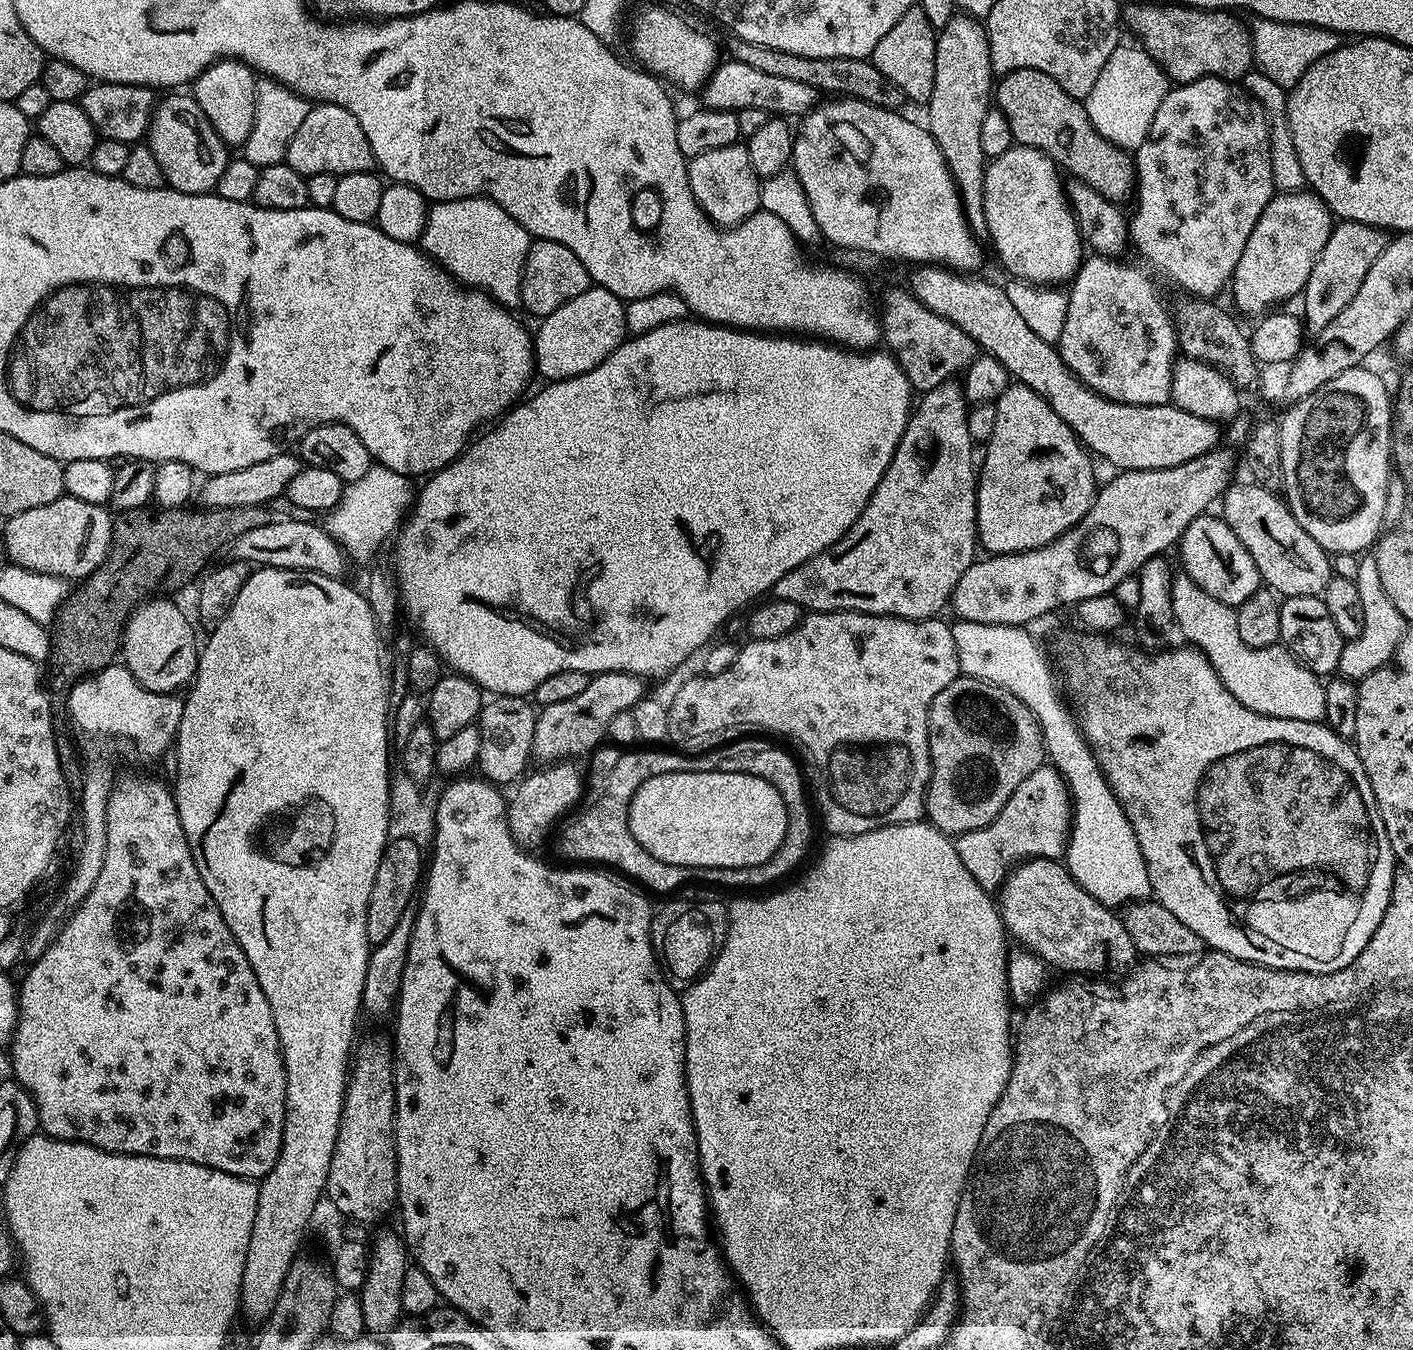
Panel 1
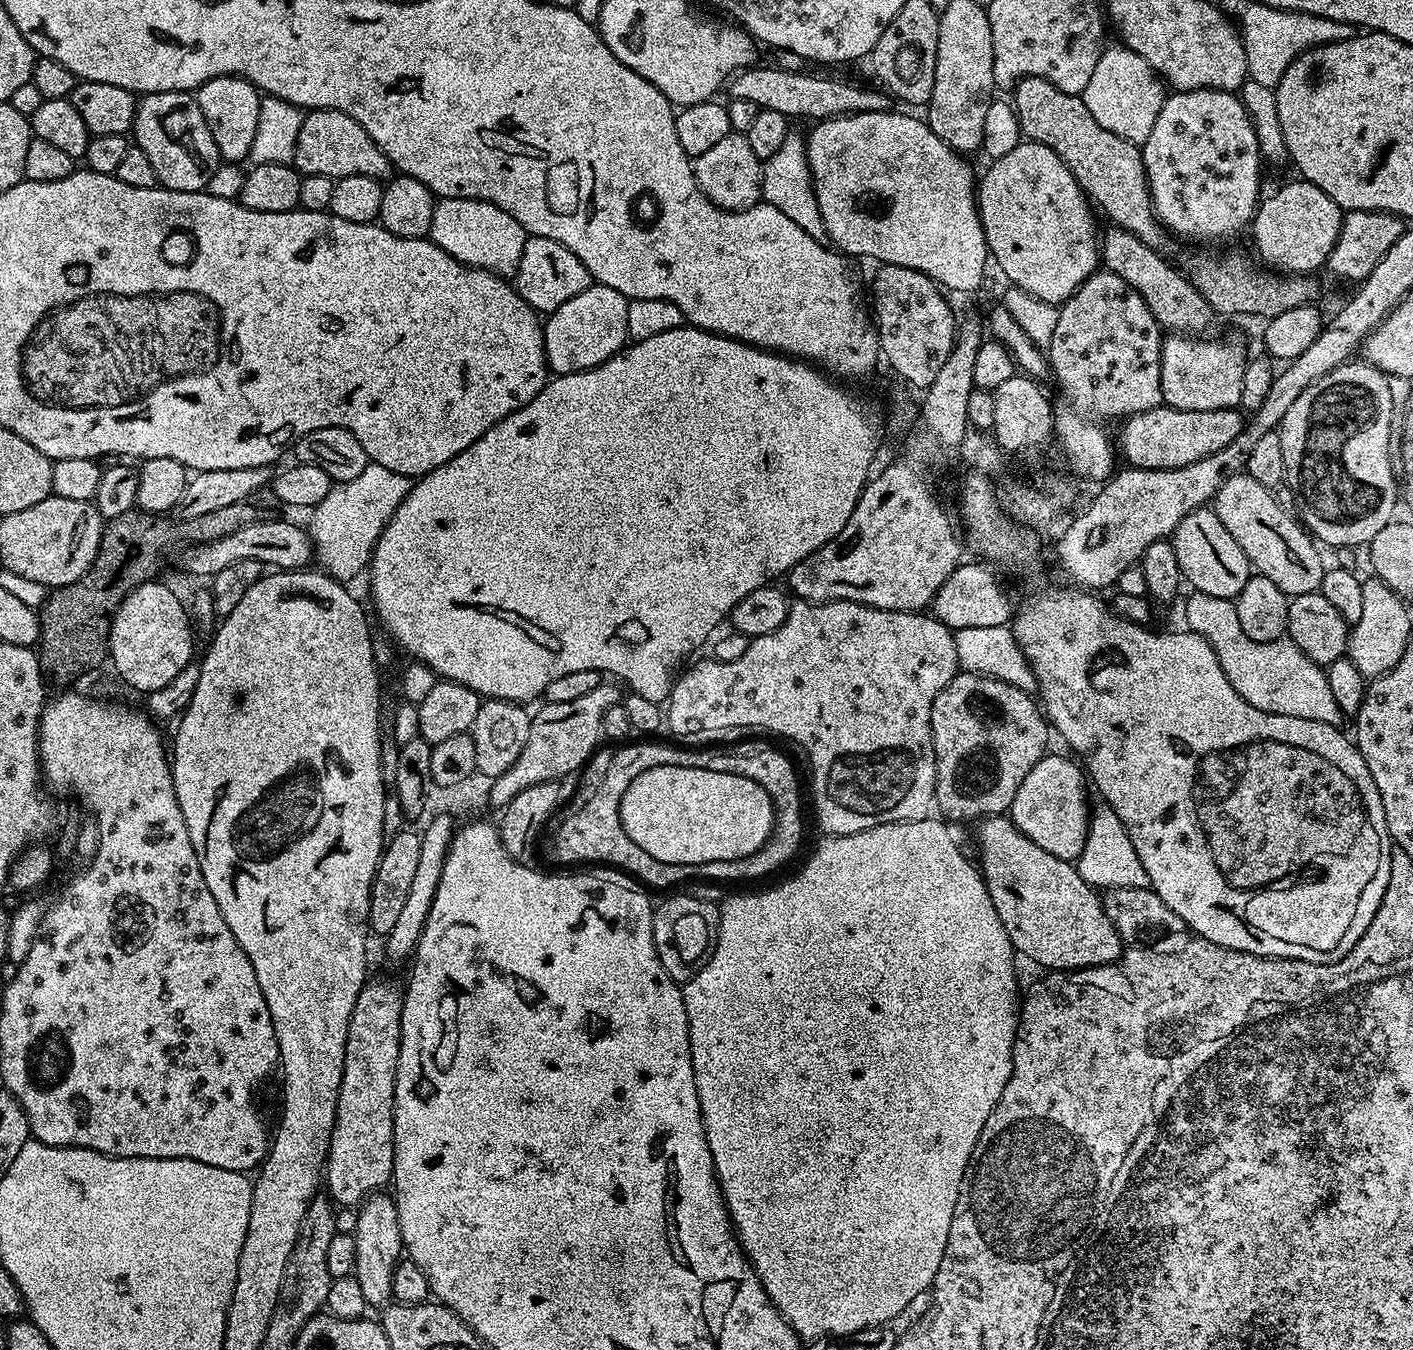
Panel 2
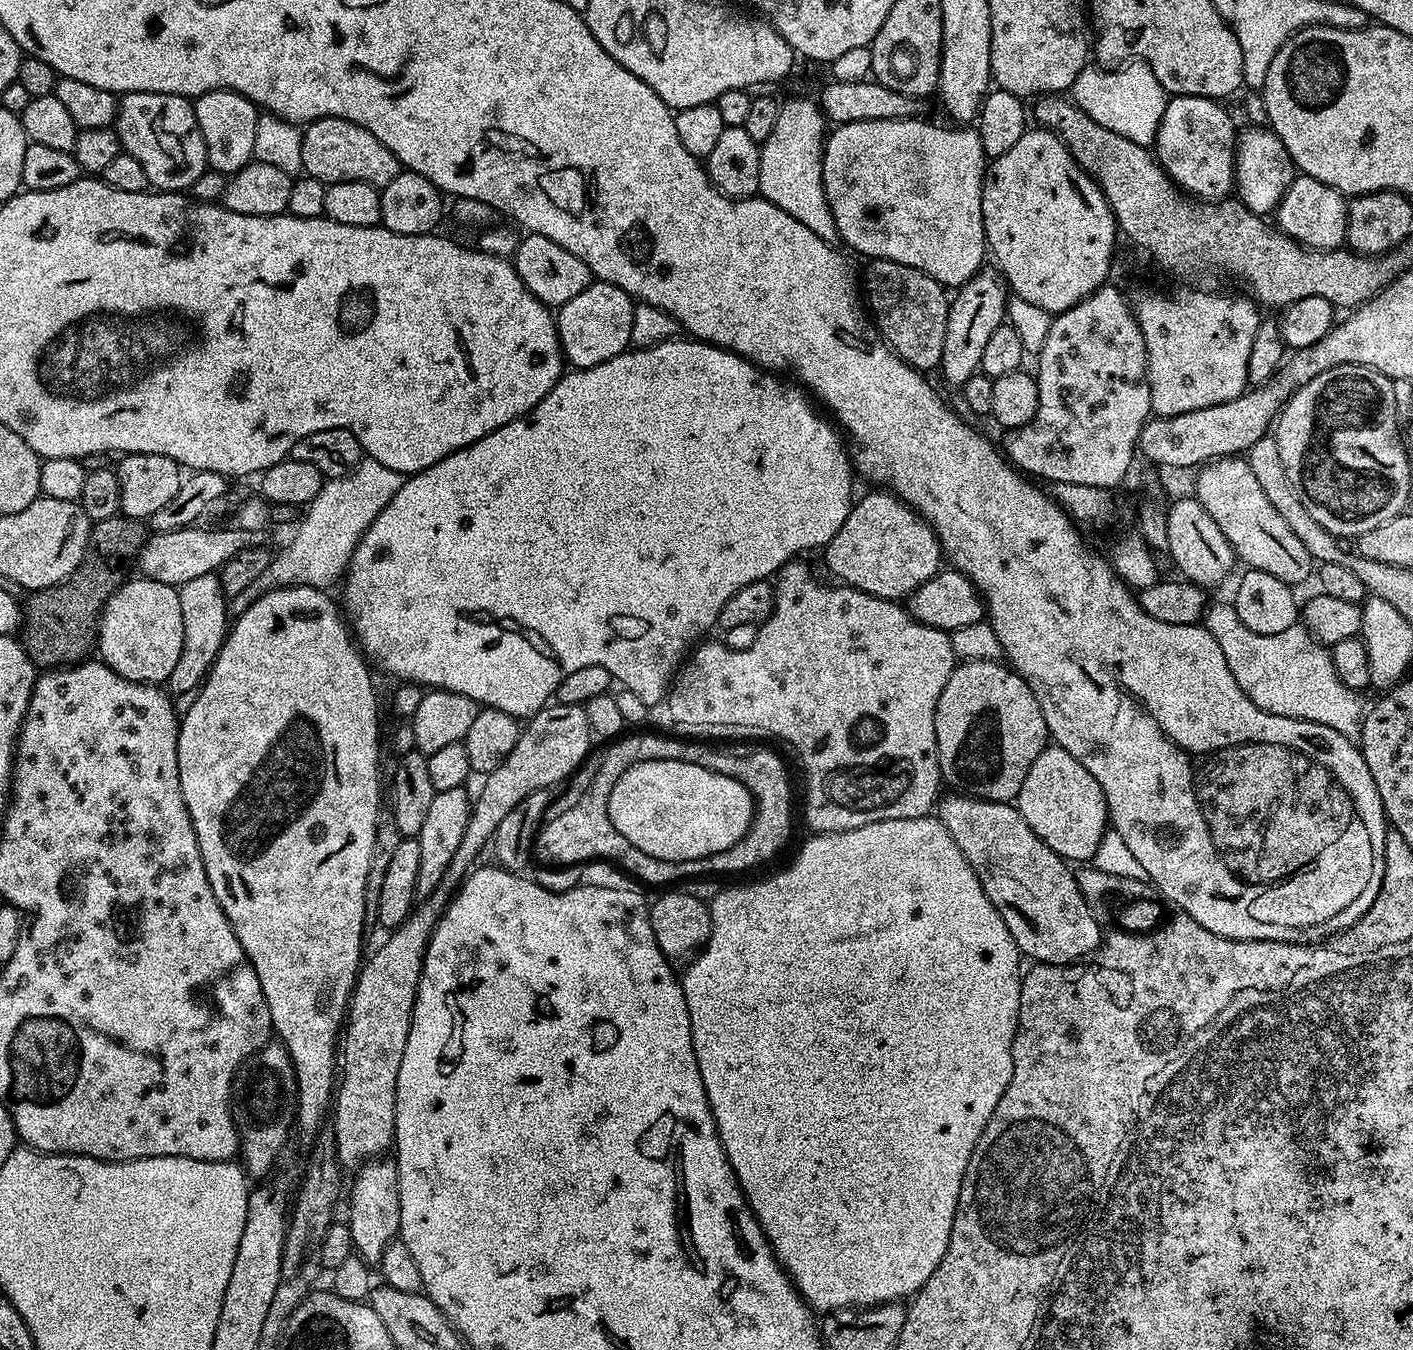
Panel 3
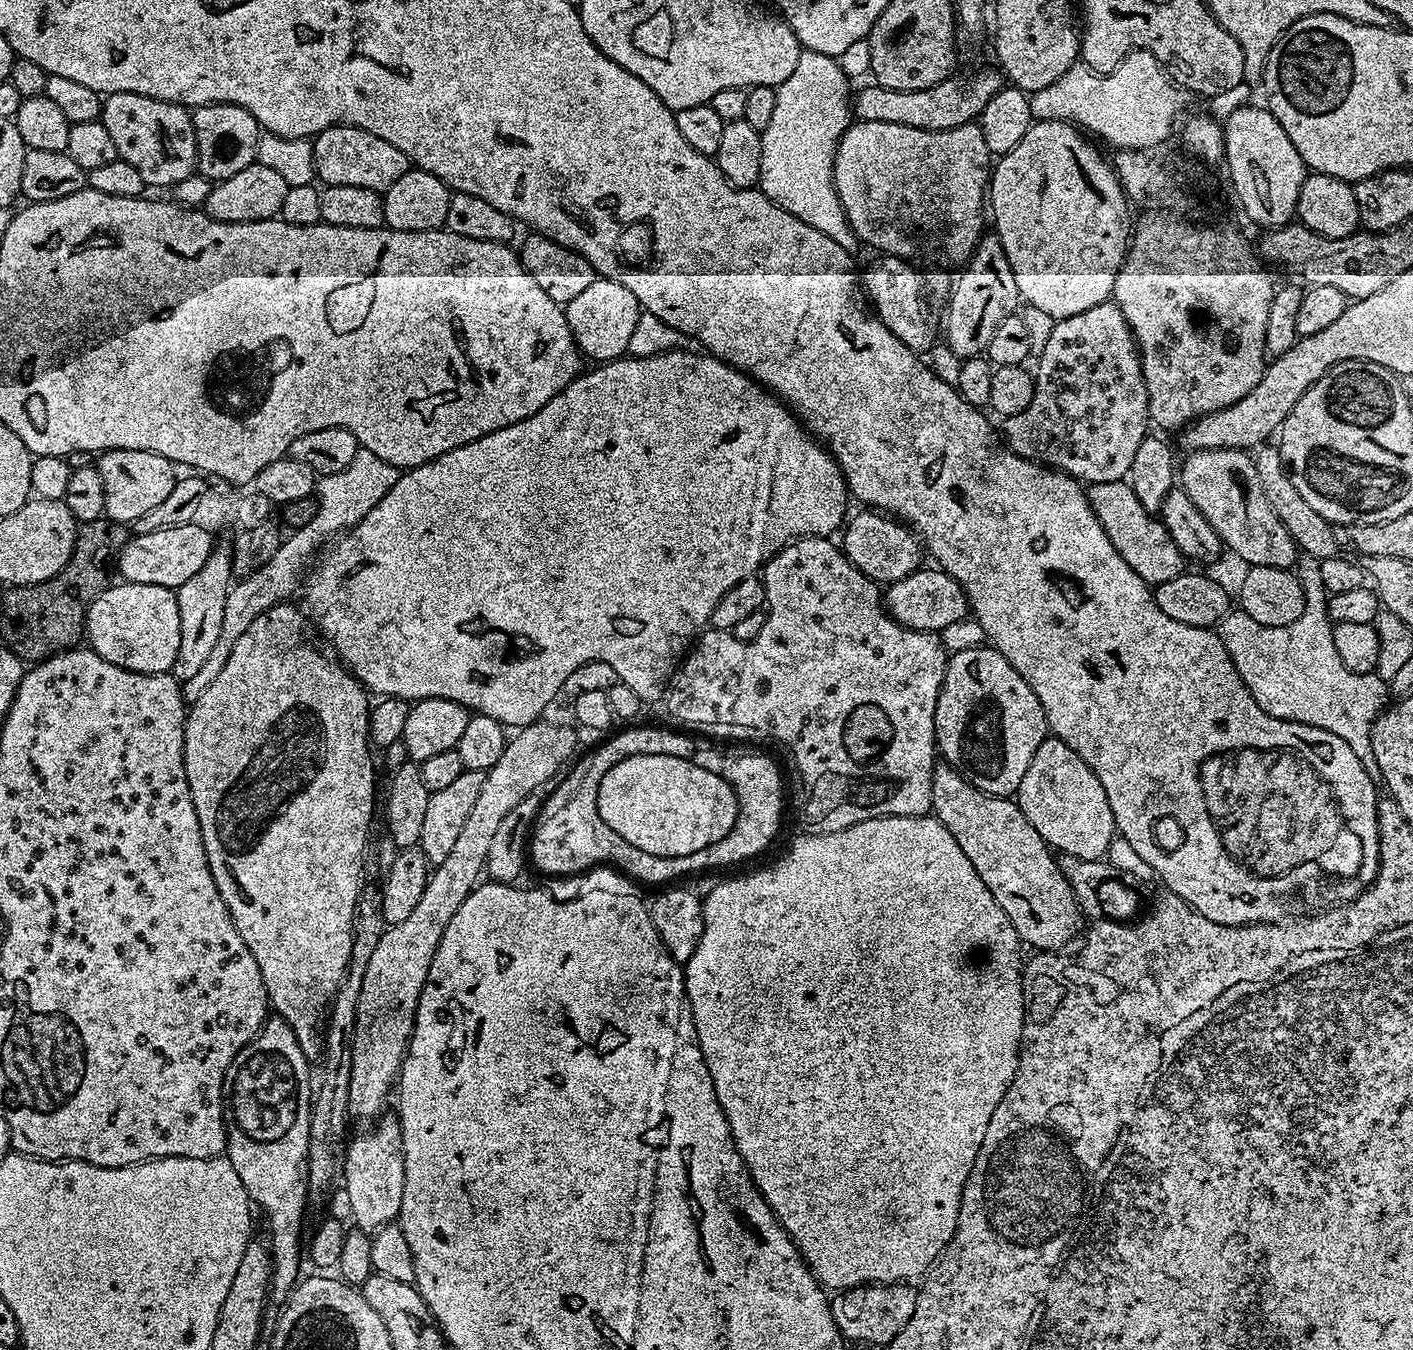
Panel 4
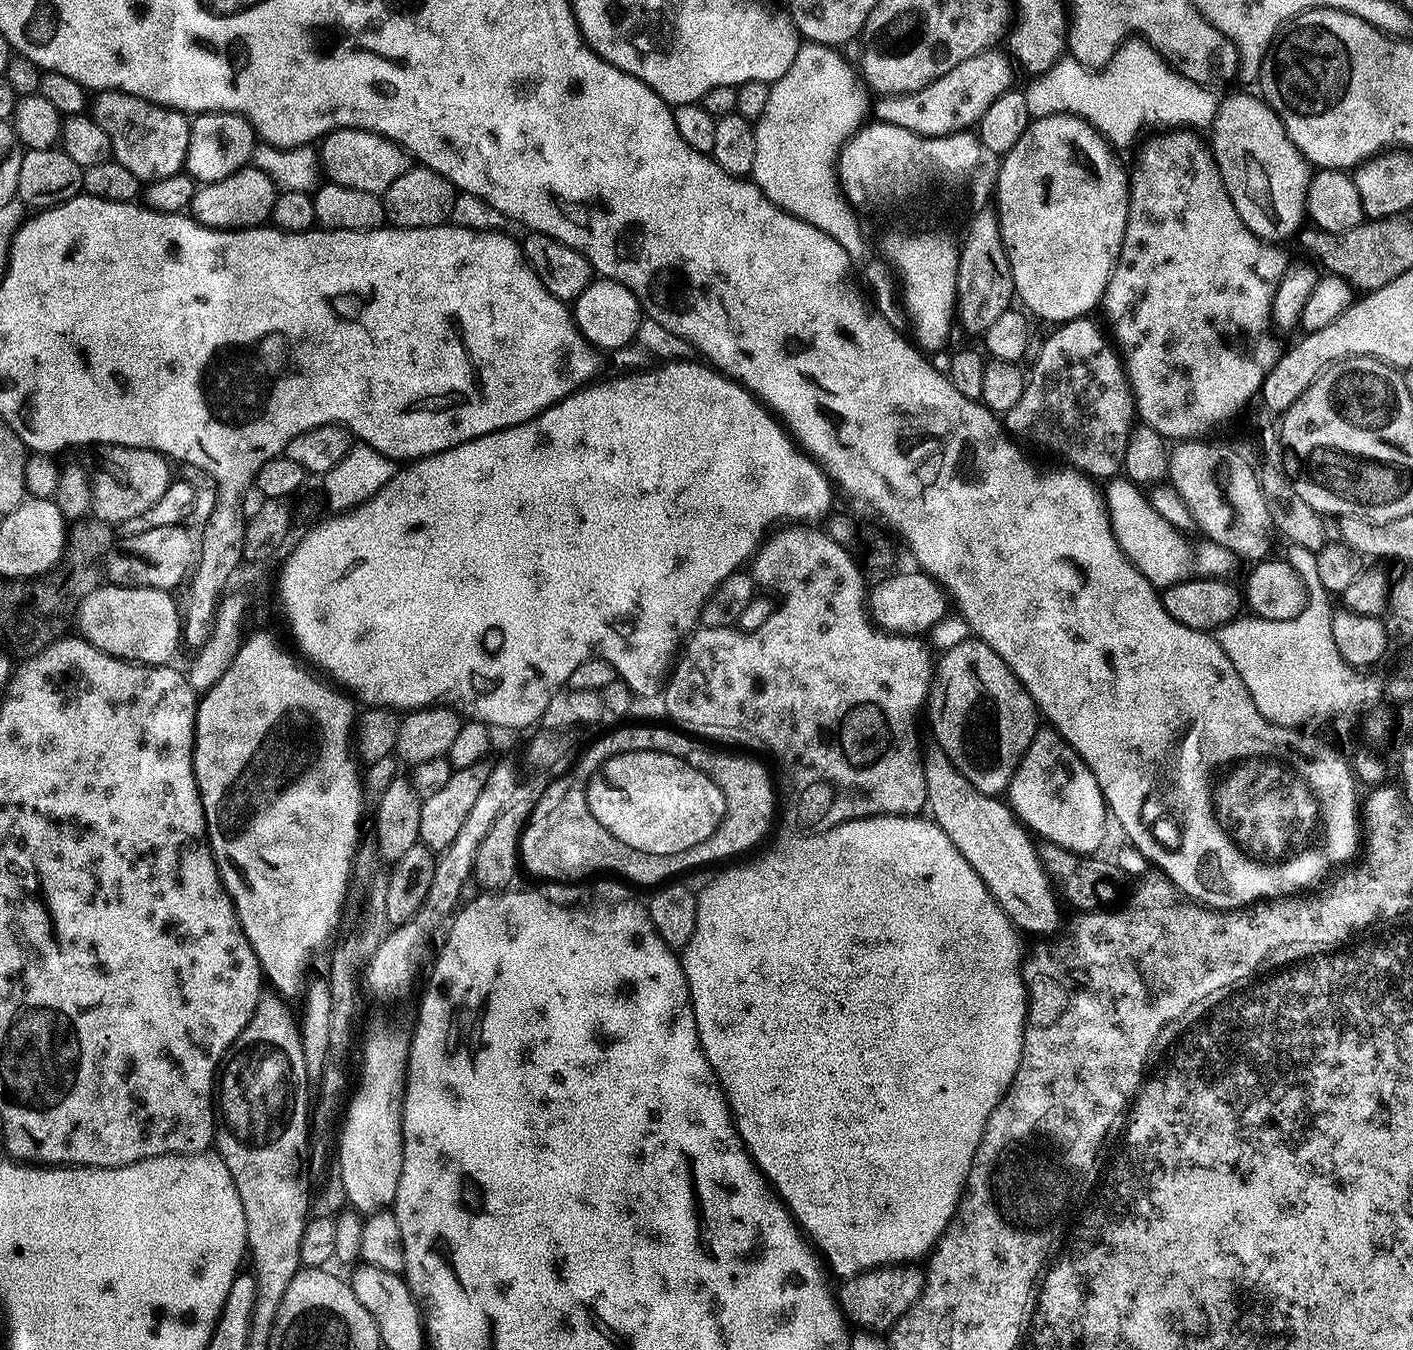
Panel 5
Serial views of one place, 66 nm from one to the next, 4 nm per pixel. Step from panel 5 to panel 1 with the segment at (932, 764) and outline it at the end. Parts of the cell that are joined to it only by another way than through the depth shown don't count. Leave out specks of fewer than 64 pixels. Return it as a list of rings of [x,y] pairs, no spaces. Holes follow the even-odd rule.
[[[1031,859],[1016,864],[998,889],[998,907],[1009,937],[1015,941],[1017,939],[1022,943],[1019,945],[1040,957],[1045,965],[1052,967],[1053,964],[1068,972],[1064,974],[1091,974],[1096,978],[1108,978],[1111,972],[1127,973],[1137,963],[1136,944],[1130,938],[1123,919],[1098,898],[1082,890],[1080,883],[1060,860]]]

